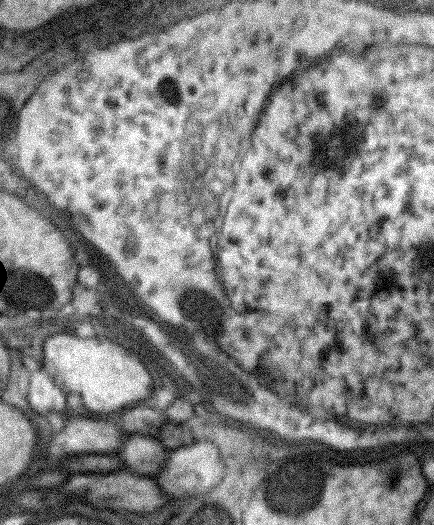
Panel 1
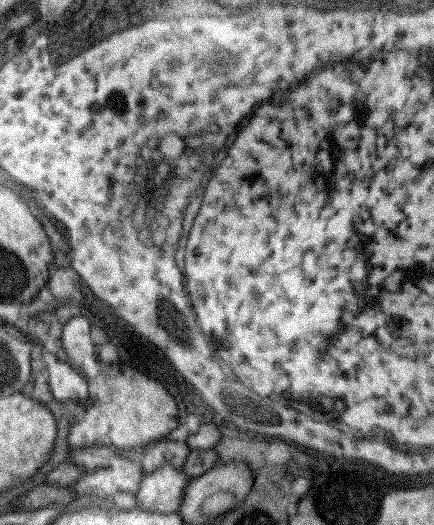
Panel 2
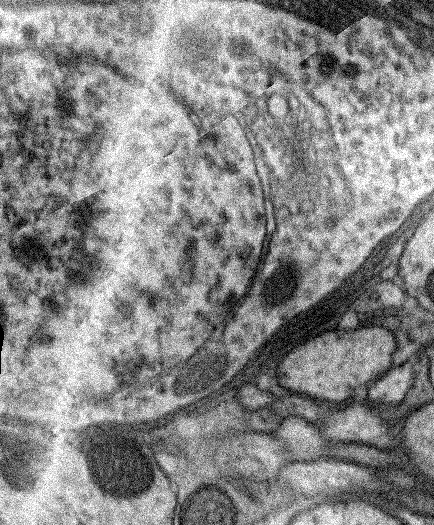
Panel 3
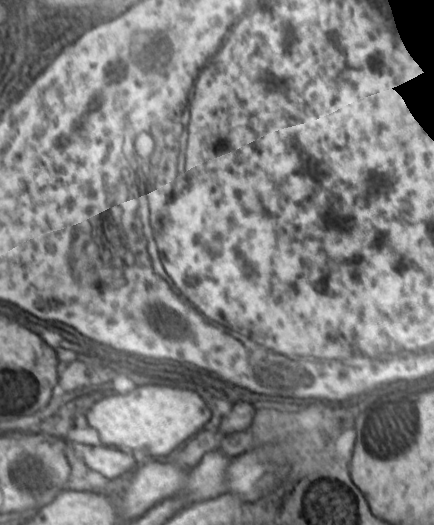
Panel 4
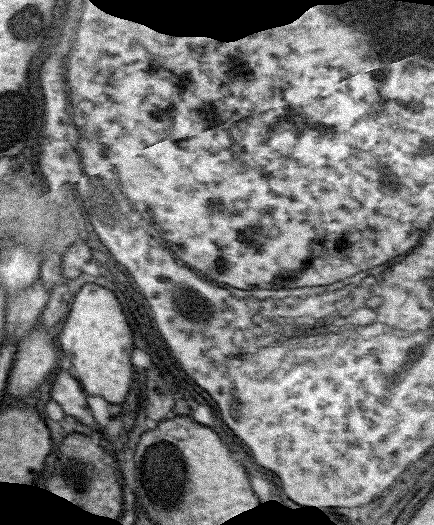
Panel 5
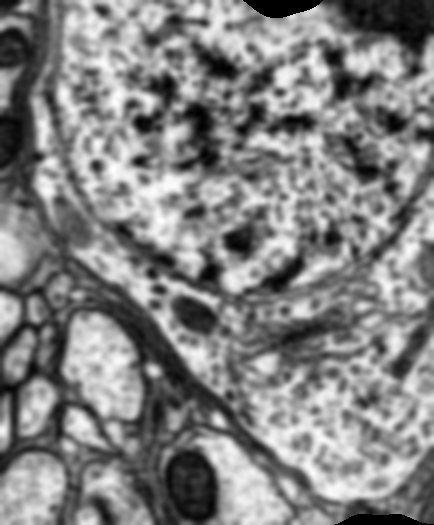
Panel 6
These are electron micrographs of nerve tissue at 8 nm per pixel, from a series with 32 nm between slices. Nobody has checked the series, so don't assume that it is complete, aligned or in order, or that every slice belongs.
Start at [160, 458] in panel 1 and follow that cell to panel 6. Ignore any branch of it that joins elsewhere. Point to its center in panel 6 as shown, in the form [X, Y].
[15, 363]

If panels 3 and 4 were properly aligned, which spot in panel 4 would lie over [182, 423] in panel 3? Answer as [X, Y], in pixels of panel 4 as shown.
[316, 412]

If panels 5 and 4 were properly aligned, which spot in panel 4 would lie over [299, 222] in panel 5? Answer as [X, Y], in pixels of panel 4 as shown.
[212, 193]

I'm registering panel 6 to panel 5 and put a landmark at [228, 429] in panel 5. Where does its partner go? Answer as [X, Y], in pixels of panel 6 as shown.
[245, 433]

